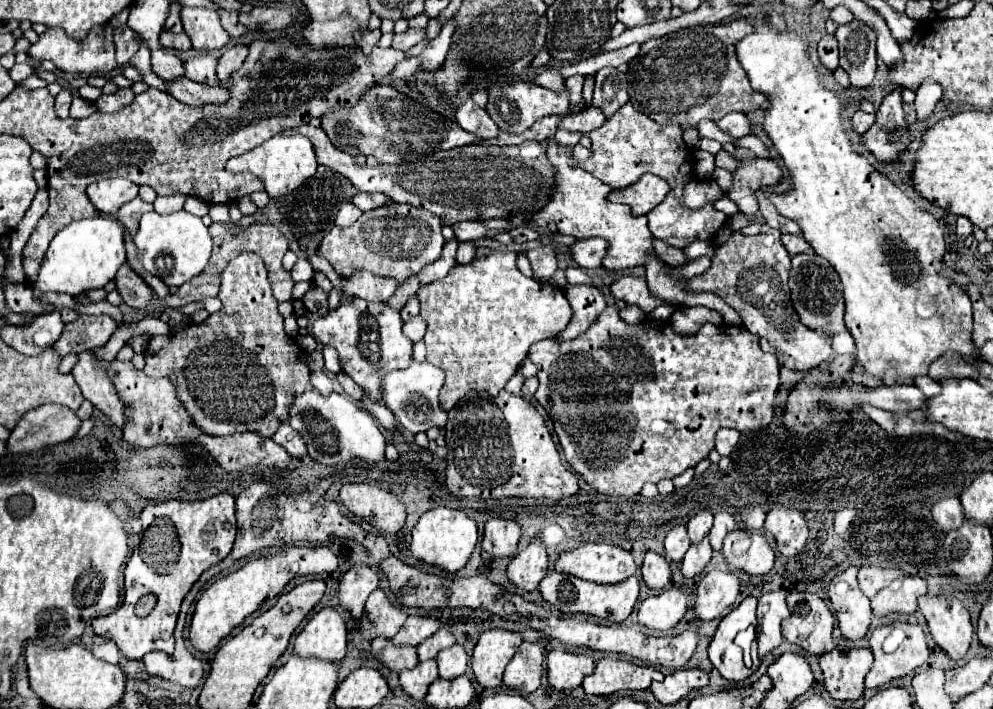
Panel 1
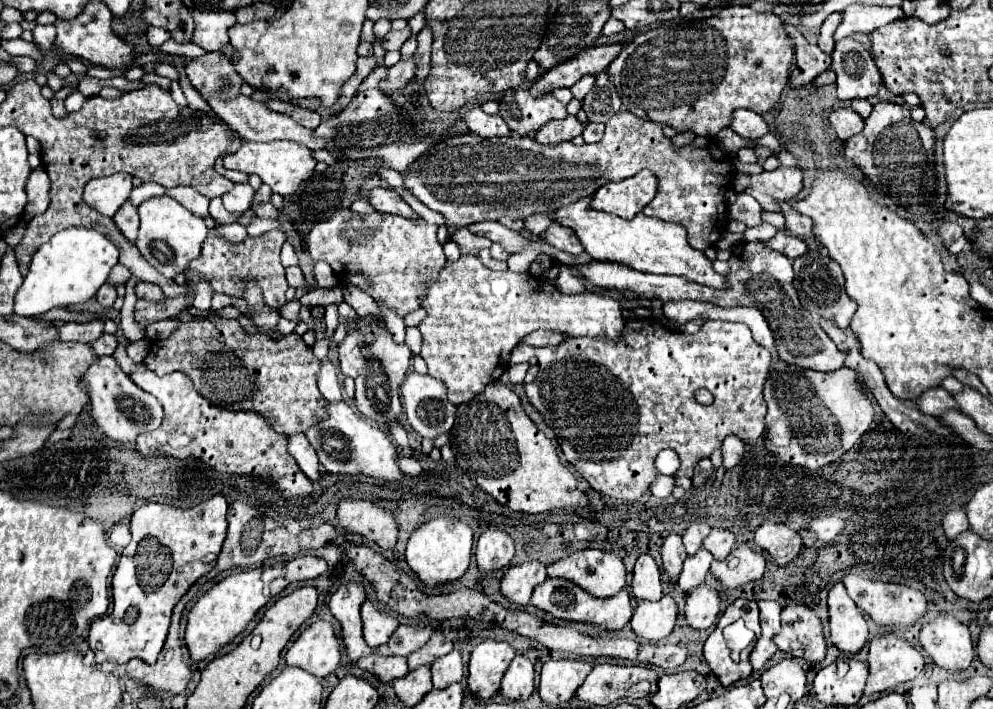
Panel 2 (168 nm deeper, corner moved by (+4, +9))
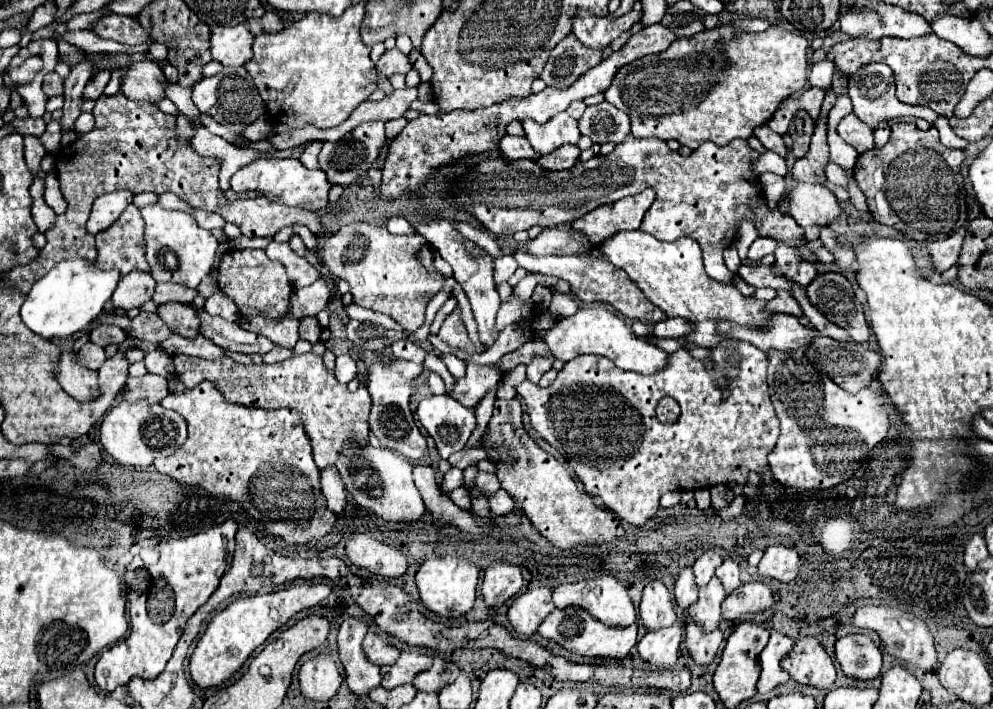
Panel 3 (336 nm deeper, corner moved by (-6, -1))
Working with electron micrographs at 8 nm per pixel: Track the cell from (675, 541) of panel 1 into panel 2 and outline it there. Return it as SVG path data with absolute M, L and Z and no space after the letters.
M674 533L668 535L662 545L662 567L672 581L678 581L684 557L686 557L686 551L682 545L682 537L674 535Z

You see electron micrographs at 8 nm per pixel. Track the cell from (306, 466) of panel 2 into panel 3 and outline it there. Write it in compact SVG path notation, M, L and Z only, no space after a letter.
M336 467L322 469L320 481L322 481L322 493L326 497L328 509L334 513L340 513L346 505L346 489L344 489L344 483L338 475L338 469Z

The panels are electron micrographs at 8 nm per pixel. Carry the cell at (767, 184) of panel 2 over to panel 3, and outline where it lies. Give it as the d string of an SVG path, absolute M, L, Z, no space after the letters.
M798 183L778 201L778 209L780 213L794 217L794 221L806 231L806 241L816 241L818 227L836 221L842 211L834 193L816 183Z

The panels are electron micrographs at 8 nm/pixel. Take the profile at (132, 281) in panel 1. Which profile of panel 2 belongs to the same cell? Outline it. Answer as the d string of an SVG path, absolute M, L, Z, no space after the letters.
M144 281L136 285L136 295L140 299L148 299L148 301L162 301L162 297L164 297L164 293L162 293L162 289L158 285L144 283Z

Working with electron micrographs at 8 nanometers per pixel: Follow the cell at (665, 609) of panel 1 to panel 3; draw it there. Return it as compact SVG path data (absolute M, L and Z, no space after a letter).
M680 623L648 631L638 643L638 653L644 661L668 669L678 659L682 635L684 635L684 627Z

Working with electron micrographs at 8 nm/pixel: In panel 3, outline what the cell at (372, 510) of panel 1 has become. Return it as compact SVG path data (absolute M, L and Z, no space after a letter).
M352 533L346 543L346 555L352 565L382 577L400 577L406 573L406 555L394 545L384 545L370 533Z

